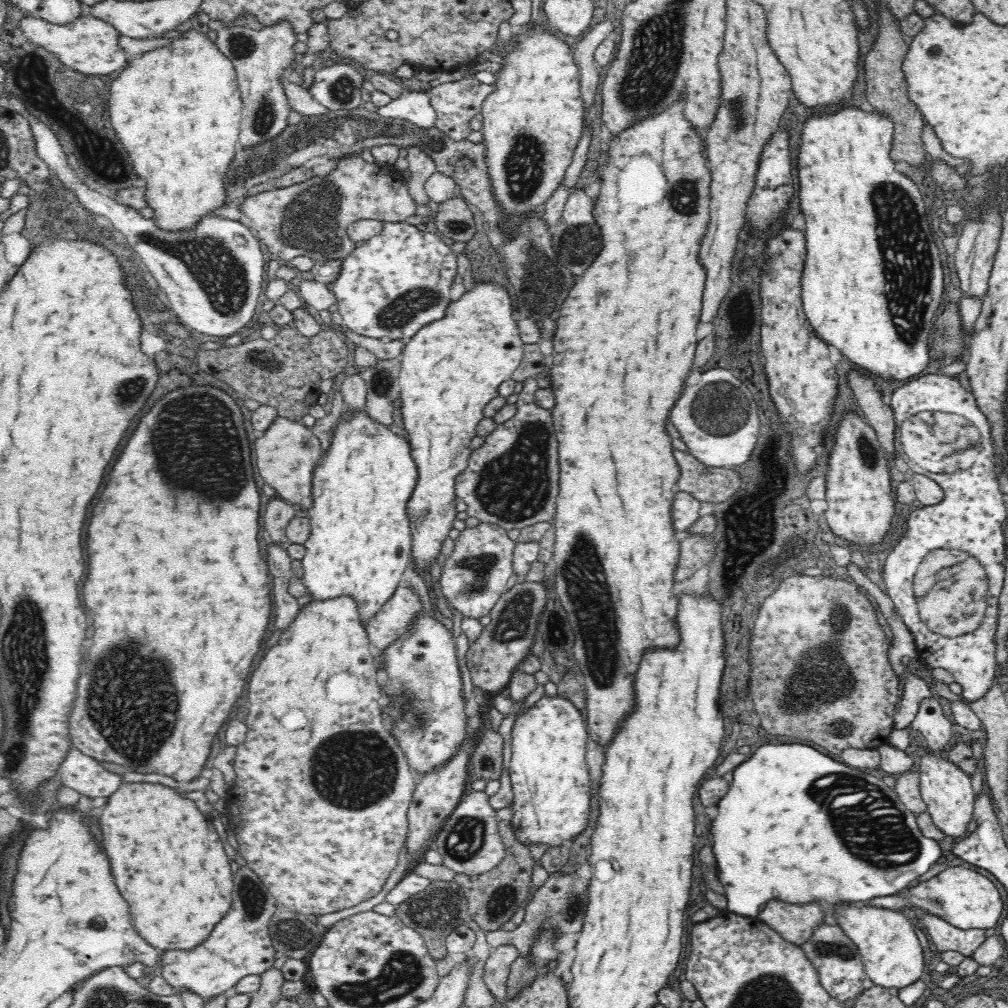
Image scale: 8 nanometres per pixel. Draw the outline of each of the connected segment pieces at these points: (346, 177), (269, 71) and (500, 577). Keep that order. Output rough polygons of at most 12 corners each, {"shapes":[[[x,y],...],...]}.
{"shapes":[[[360,155],[246,195],[274,257],[344,259],[358,220],[416,215],[408,180]],[[288,21],[210,22],[243,103],[239,146],[274,140],[291,107],[281,84],[301,38]],[[492,523],[465,528],[442,564],[446,603],[486,616],[506,591],[512,541]]]}

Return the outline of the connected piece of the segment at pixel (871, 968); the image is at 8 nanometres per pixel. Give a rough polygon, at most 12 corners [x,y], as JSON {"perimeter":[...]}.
{"perimeter":[[838,903],[837,925],[878,987],[924,979],[910,919],[868,903]]}

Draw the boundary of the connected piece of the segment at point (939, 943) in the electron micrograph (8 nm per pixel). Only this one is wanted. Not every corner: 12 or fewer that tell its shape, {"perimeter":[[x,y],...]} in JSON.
{"perimeter":[[930,913],[920,923],[941,953],[970,957],[988,938],[984,929],[962,930]]}

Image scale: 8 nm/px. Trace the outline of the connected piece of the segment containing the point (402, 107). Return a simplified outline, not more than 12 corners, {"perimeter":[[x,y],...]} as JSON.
{"perimeter":[[427,89],[404,90],[377,114],[425,130],[437,120]]}

